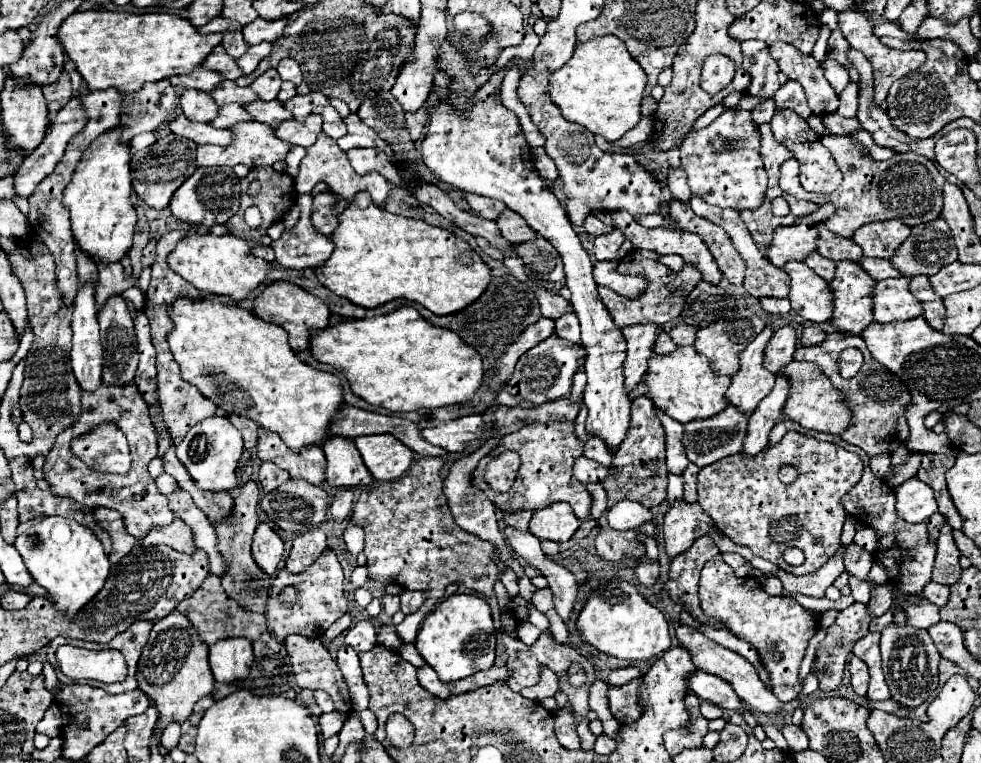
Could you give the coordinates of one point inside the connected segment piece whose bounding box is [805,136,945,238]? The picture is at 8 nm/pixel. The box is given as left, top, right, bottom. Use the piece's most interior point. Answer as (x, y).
(907, 186)

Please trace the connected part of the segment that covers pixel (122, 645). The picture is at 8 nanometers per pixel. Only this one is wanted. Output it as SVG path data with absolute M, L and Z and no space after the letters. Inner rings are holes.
M137 620L135 624L131 624L125 632L117 634L111 642L105 644L105 648L115 648L119 650L125 660L127 660L127 678L123 682L115 682L115 684L101 684L101 682L85 682L91 686L99 686L105 692L111 694L119 694L119 692L127 692L127 690L135 690L137 688L137 680L135 680L135 670L137 670L137 660L141 656L143 646L147 644L149 632L153 628L153 622L145 622L145 620Z

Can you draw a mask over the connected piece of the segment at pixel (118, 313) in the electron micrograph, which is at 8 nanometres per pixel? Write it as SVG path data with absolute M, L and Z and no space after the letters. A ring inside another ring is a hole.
M111 296L99 312L101 344L103 344L103 384L125 386L131 384L137 370L137 338L133 330L133 318L121 296Z

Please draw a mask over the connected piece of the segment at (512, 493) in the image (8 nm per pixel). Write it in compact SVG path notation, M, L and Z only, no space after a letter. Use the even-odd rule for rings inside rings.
M547 422L547 424L527 424L521 430L501 438L495 452L483 456L473 472L473 486L483 490L487 498L491 498L493 506L501 512L515 512L515 510L541 510L555 502L569 502L577 514L577 518L589 520L589 508L591 508L591 496L585 490L585 486L573 476L573 462L583 454L583 442L575 438L573 434L573 422ZM505 450L515 450L521 456L521 468L517 474L515 484L505 494L495 494L487 482L483 480L483 470L491 458Z

